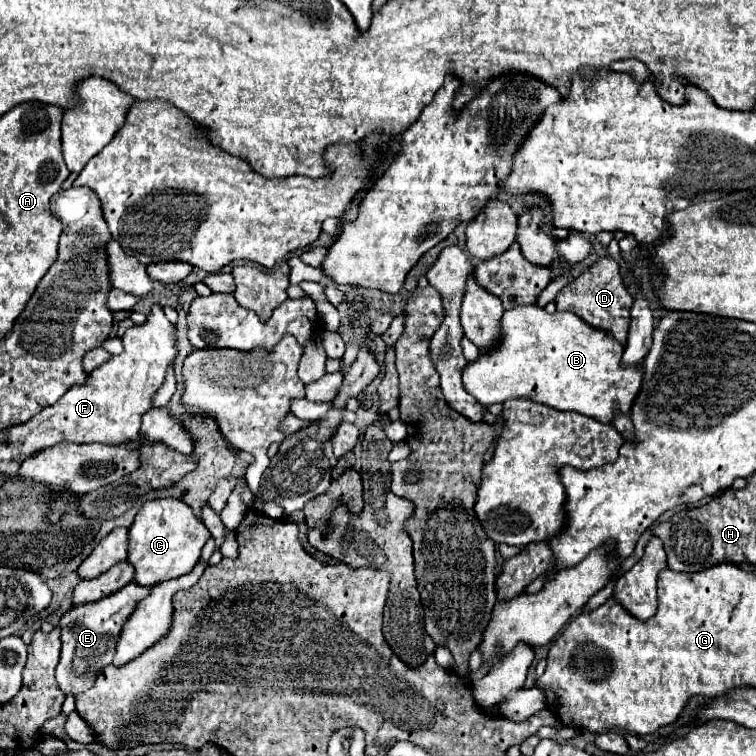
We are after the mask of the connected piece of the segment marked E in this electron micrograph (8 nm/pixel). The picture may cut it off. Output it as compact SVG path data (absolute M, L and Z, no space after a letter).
M127 584L117 594L111 594L109 598L101 602L91 602L85 606L71 608L61 618L61 660L57 664L57 686L65 694L81 694L87 692L93 684L97 674L113 662L113 650L117 644L117 634L121 632L121 626L125 624L125 616L133 612L133 604L137 604L145 594L149 594L151 588L143 586L131 586Z

